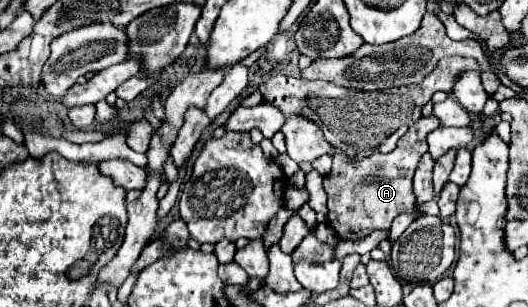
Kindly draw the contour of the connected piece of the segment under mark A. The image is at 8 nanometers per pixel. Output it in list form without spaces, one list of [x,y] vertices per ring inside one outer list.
[[[434,116],[416,120],[388,154],[374,152],[358,160],[346,156],[342,150],[334,152],[332,170],[324,176],[324,190],[328,194],[328,226],[332,226],[342,240],[362,240],[374,230],[390,230],[398,214],[412,214],[416,210],[412,176],[422,154],[428,150],[426,136],[438,126],[440,122]]]

